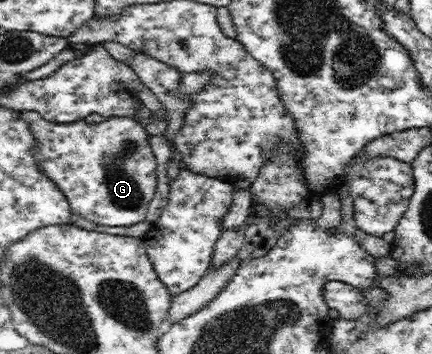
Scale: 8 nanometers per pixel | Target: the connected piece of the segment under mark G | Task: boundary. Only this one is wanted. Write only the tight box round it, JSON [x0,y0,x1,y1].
[21,111,157,227]

